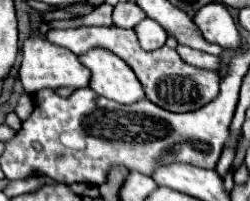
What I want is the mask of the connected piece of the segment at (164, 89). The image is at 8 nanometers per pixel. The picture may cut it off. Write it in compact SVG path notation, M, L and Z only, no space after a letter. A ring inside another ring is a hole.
M117 25L111 27L75 27L75 29L51 29L45 35L53 45L65 47L69 51L73 51L75 55L83 55L89 49L95 47L103 47L115 55L119 55L137 75L137 79L141 81L145 95L149 101L153 101L155 105L173 111L173 113L185 113L185 111L195 111L203 105L207 105L211 99L215 99L215 95L219 95L219 73L215 71L207 71L207 69L199 69L193 65L187 65L179 53L175 53L175 49L169 49L167 45L155 49L155 51L145 51L139 45L137 33L135 29L123 29Z

